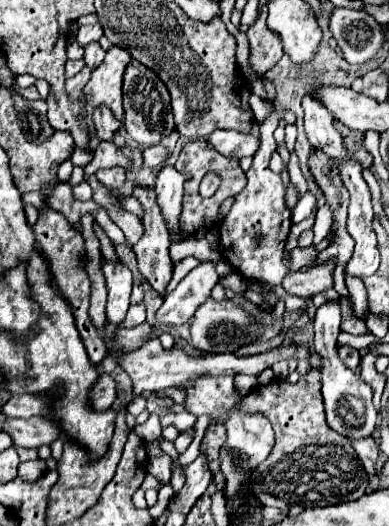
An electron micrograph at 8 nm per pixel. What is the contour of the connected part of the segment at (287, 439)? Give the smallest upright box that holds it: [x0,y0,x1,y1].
[239,368,369,510]

